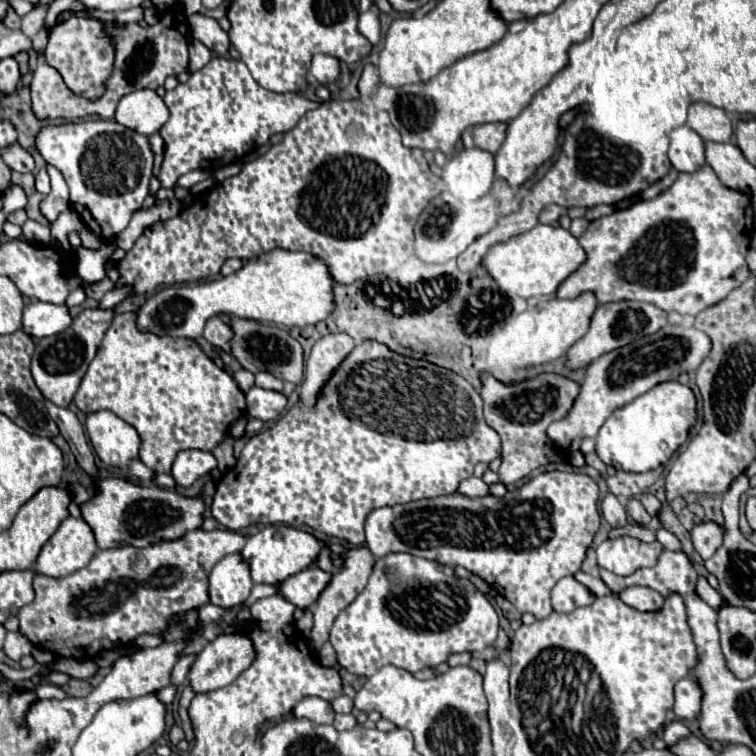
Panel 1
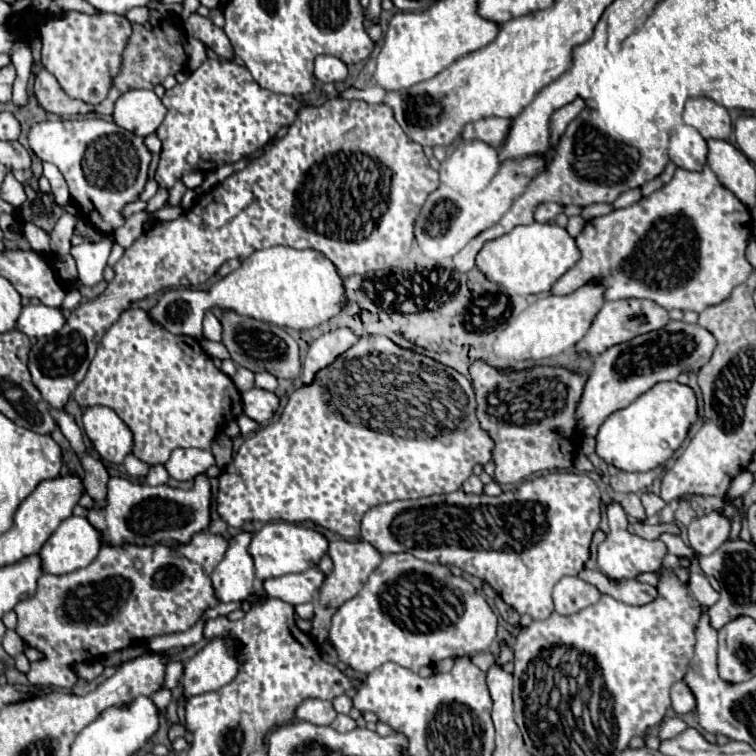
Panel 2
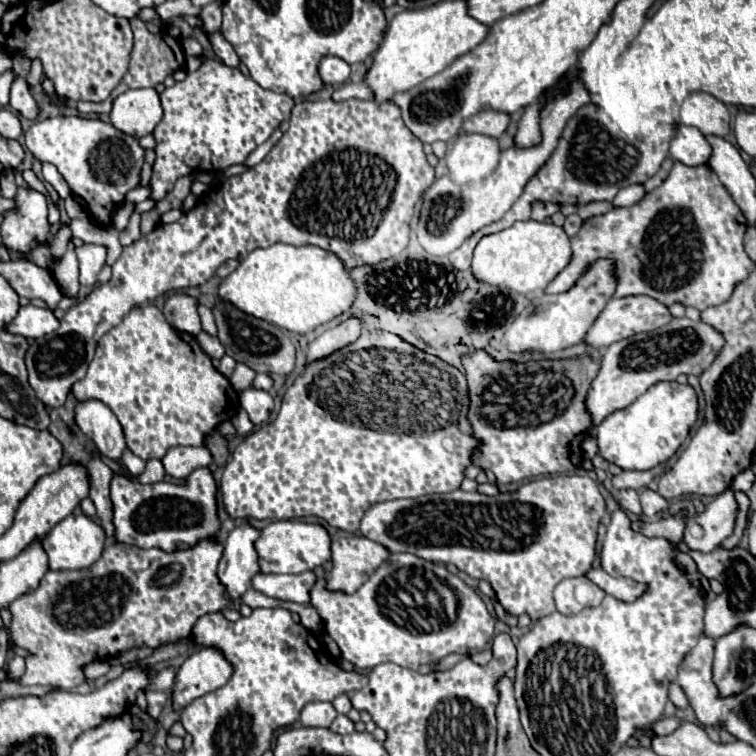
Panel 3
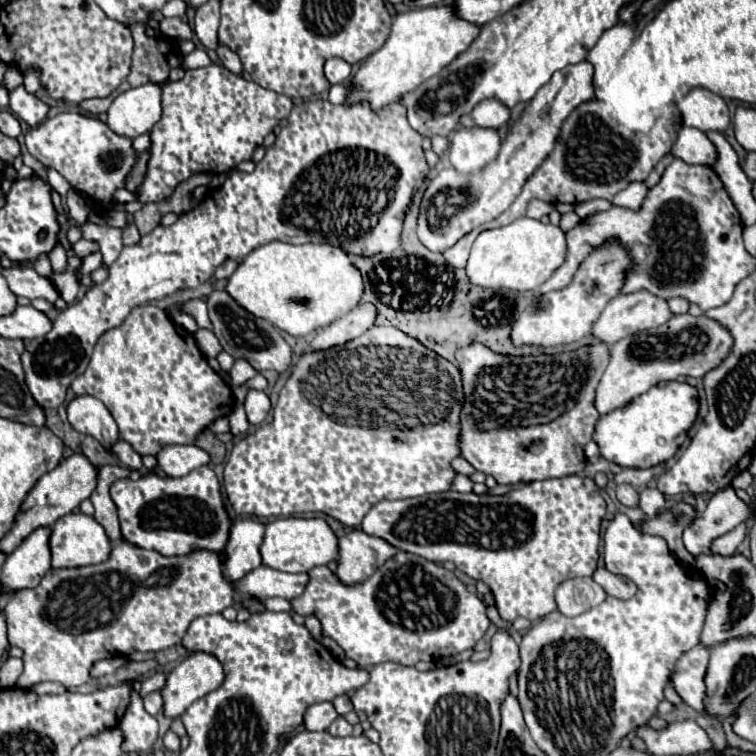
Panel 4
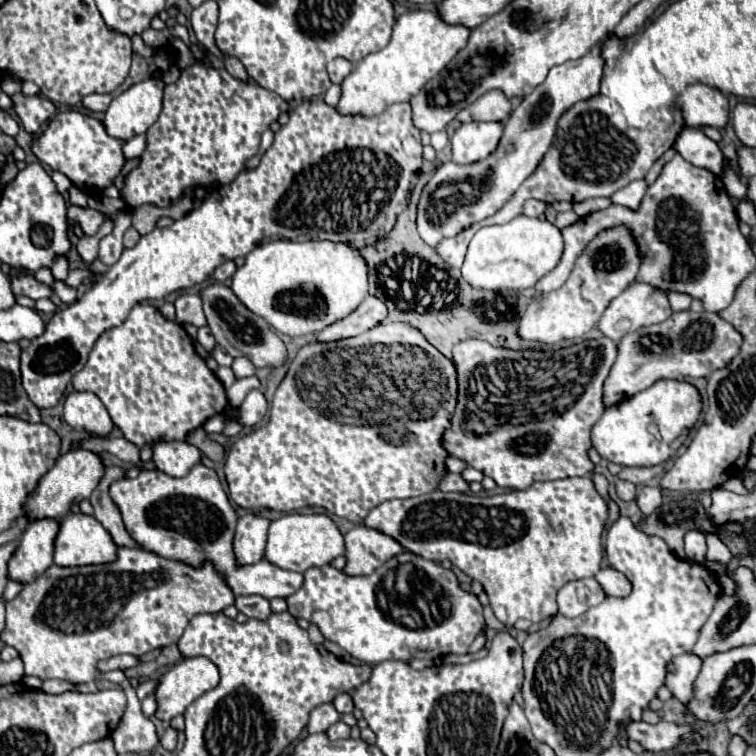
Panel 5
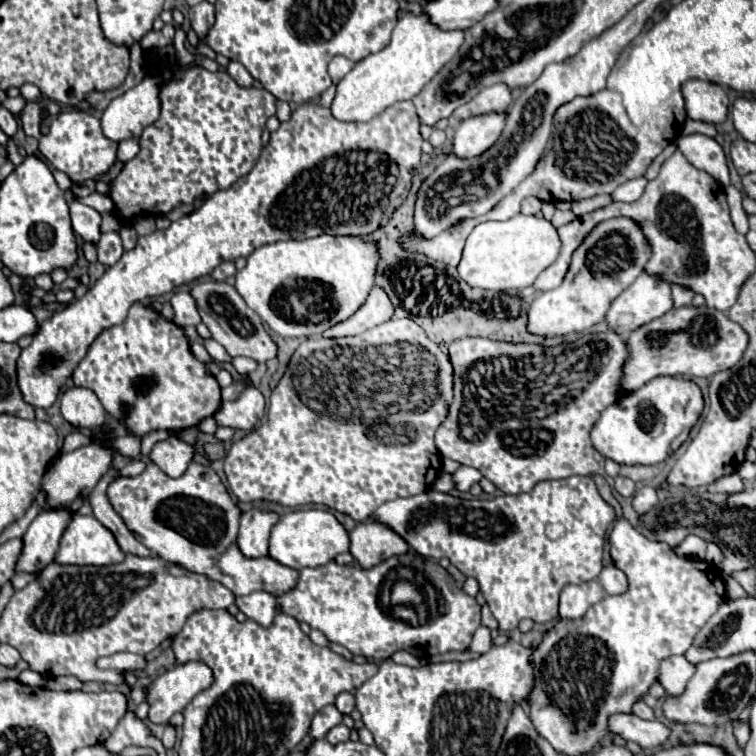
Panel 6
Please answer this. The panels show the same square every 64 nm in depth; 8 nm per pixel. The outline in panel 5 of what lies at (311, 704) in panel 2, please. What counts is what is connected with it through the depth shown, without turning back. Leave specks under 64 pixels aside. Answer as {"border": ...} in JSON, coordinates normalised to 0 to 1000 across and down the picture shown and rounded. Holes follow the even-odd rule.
{"border":[[[426,931],[410,942],[410,955],[405,963],[410,971],[423,971],[423,968],[431,968],[447,952],[450,952],[450,944],[444,942],[442,931]]]}

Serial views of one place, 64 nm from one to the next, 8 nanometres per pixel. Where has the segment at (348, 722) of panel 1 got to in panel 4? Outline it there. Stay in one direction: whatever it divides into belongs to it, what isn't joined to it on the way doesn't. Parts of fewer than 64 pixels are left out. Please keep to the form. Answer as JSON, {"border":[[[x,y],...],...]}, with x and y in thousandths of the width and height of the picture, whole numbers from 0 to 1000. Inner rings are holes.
{"border":[[[447,947],[447,950],[439,955],[439,960],[434,963],[434,968],[437,968],[439,974],[463,974],[463,971],[466,971],[466,960],[463,960],[452,947]]]}

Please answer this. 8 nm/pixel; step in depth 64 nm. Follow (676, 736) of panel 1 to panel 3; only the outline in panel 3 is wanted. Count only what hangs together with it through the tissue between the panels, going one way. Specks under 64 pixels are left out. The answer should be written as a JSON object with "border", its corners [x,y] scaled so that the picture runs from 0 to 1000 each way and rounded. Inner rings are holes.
{"border":[[[873,950],[868,958],[865,958],[865,971],[870,971],[870,974],[881,974],[881,971],[886,971],[886,968],[892,968],[897,960],[899,960],[902,955],[897,952],[897,950]]]}

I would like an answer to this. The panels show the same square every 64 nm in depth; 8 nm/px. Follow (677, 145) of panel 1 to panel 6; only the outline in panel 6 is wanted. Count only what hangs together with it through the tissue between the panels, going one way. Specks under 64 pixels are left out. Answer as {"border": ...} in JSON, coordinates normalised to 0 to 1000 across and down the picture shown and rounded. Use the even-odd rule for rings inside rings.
{"border":[[[913,177],[913,180],[897,180],[894,190],[897,198],[907,206],[907,212],[918,222],[937,228],[955,246],[966,246],[960,206],[955,193],[944,183],[931,177]]]}

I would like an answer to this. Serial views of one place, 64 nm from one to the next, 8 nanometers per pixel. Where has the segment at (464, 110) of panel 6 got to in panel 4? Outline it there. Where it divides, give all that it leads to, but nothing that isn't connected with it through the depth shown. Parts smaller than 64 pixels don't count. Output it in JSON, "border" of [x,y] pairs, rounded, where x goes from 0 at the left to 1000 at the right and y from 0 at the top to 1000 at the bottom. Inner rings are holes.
{"border":[[[638,132],[630,143],[608,156],[611,167],[640,167],[640,169],[664,169],[675,159],[675,143],[667,143],[661,132]]]}

